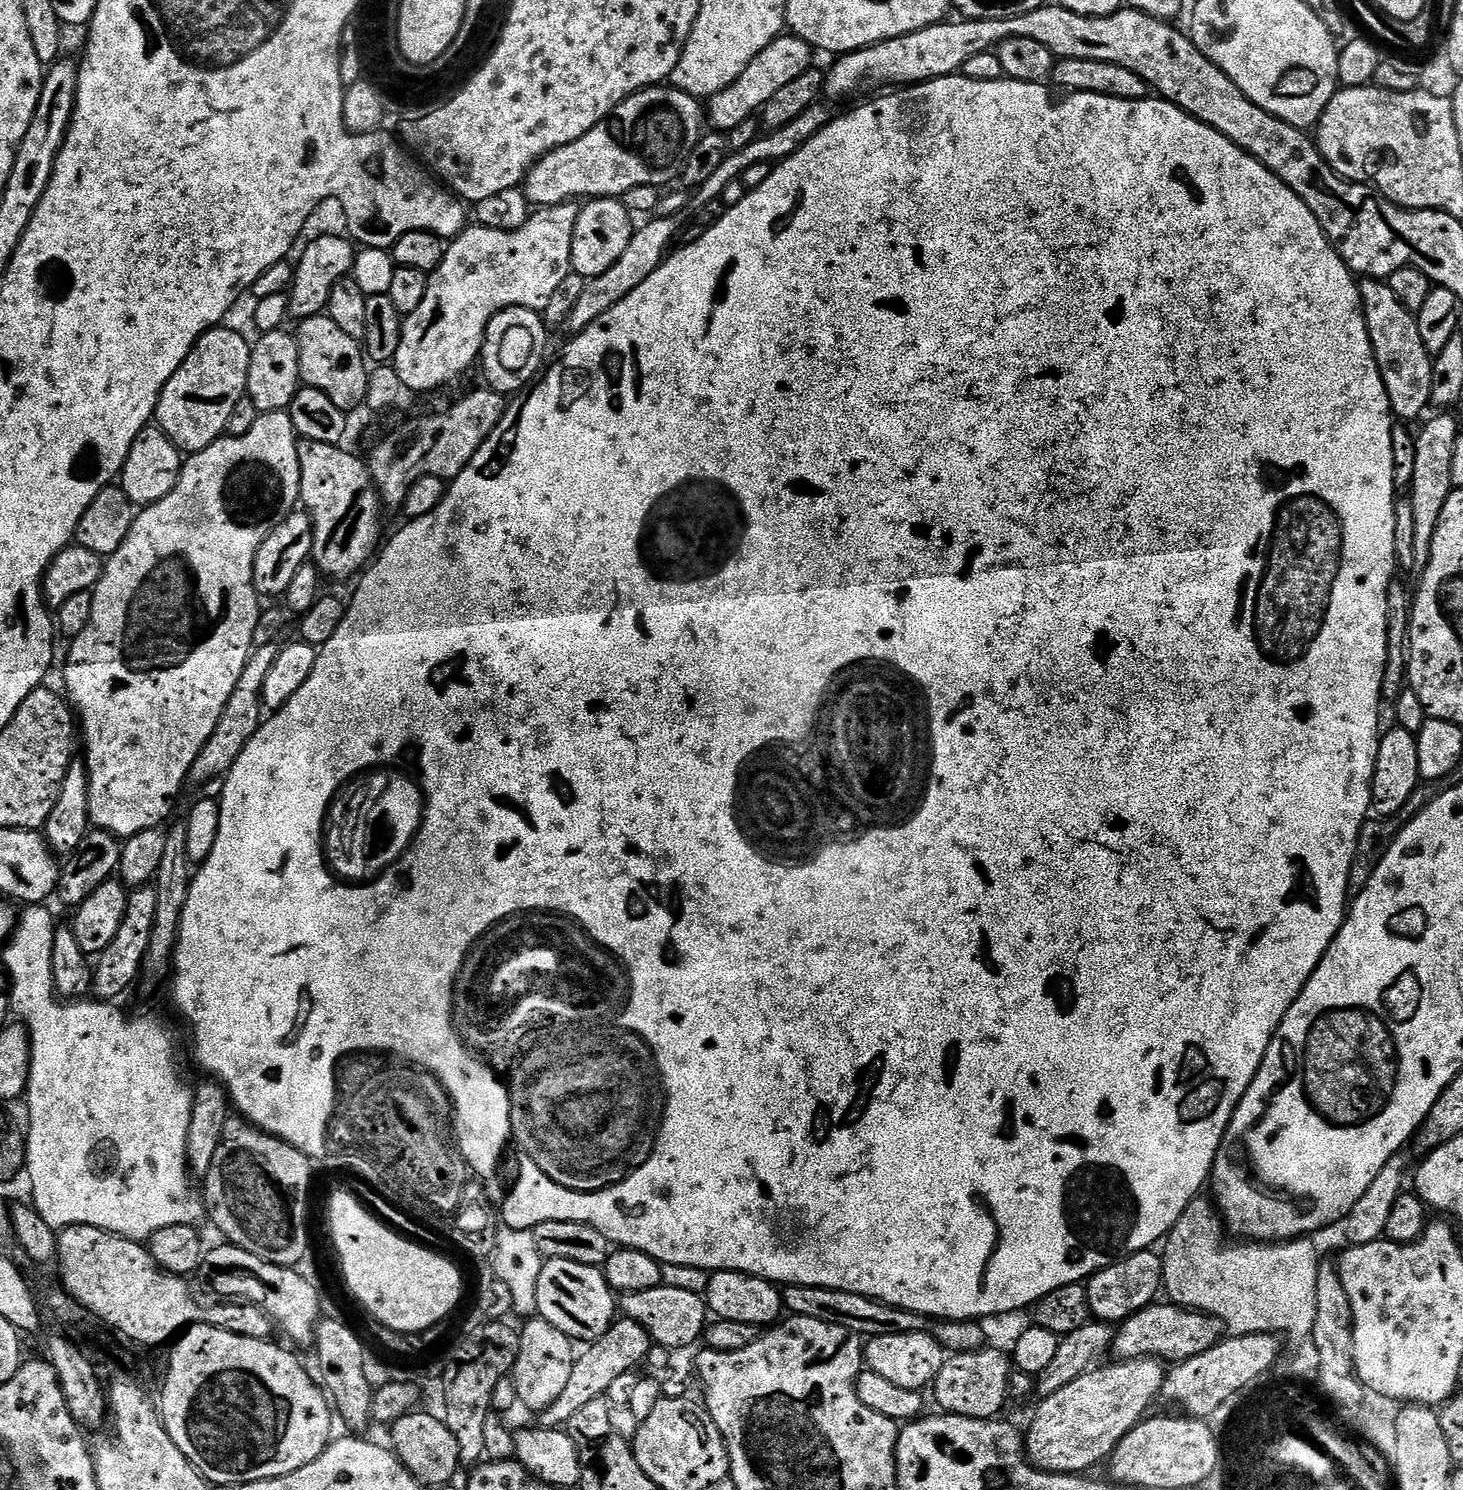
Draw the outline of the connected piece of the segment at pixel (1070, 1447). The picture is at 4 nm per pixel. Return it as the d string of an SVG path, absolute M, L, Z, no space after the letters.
M1154 1356L1111 1363L1074 1378L1070 1386L1062 1386L1062 1390L1039 1401L1036 1417L1026 1428L1026 1451L1035 1468L1042 1472L1087 1473L1087 1468L1103 1465L1128 1431L1149 1415L1148 1407L1158 1400L1164 1385L1165 1365Z

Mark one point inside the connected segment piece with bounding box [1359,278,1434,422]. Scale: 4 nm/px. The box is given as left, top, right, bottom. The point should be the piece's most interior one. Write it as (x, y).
(1406, 366)

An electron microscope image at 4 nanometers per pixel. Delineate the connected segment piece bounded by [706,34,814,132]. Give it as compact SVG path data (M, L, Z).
M781 34L770 46L766 46L761 54L750 62L734 83L724 91L709 97L706 104L706 116L715 131L729 132L738 123L751 119L758 111L761 111L778 91L787 83L794 81L813 65L814 50L805 40L791 34Z

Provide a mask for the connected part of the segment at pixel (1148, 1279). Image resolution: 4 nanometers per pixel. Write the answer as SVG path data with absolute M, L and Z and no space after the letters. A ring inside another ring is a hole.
M1156 1250L1136 1252L1122 1260L1115 1260L1110 1266L1093 1272L1086 1281L1088 1310L1095 1319L1113 1326L1131 1318L1135 1312L1147 1308L1161 1295L1164 1287L1164 1262Z

